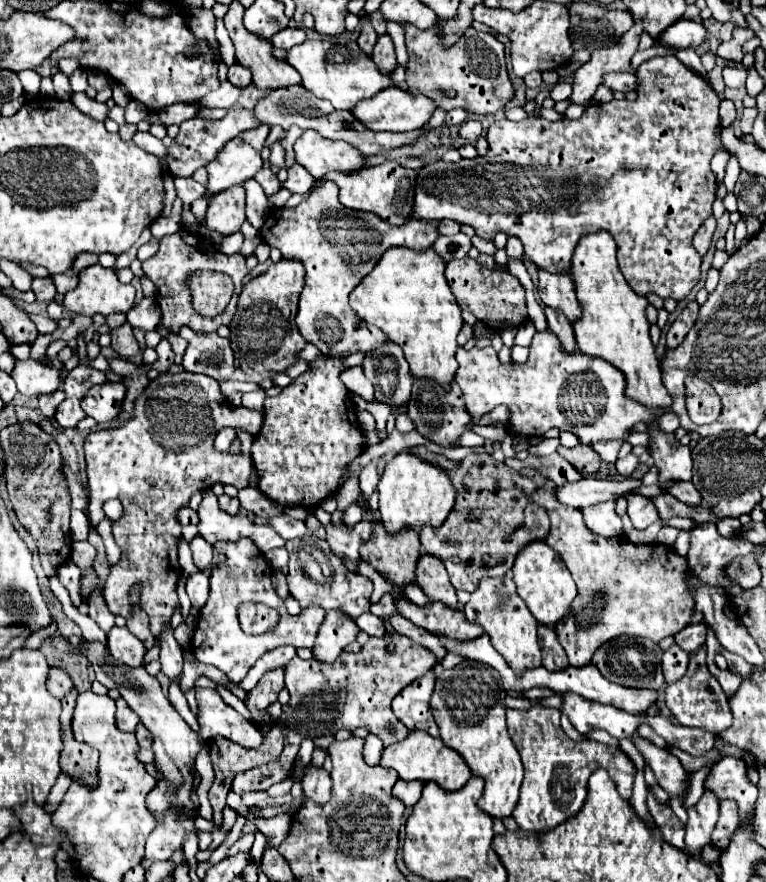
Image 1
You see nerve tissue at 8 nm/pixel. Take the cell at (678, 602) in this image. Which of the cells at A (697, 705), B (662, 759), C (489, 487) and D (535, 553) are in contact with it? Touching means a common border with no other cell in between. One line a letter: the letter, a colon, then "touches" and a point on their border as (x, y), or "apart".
A: apart
B: apart
C: touches (543, 508)
D: touches (570, 575)

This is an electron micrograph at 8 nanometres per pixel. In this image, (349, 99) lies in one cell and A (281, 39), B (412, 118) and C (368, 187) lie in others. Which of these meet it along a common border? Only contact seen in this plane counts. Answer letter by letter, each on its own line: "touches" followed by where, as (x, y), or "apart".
A: touches (296, 45)
B: touches (370, 97)
C: apart

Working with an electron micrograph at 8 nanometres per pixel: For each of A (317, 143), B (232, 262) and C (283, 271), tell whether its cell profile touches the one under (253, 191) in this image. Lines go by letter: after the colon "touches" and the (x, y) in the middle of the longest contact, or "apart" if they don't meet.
A: apart
B: apart
C: apart

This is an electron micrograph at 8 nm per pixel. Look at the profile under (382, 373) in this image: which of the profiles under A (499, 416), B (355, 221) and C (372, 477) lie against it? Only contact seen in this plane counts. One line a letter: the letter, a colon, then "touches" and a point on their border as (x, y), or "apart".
A: apart
B: touches (378, 346)
C: apart

